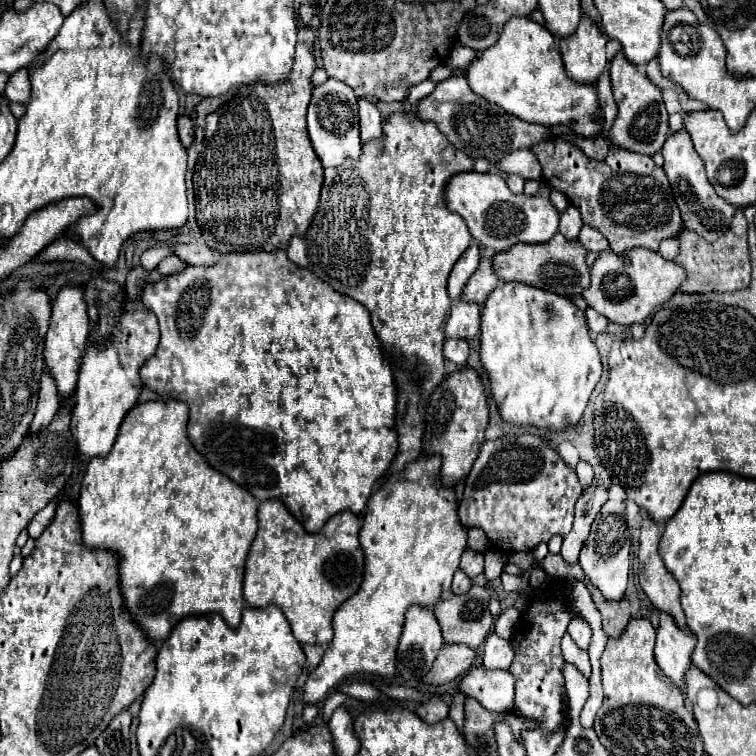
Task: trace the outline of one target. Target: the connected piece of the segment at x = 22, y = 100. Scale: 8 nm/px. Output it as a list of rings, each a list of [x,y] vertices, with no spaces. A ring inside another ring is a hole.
[[[27,70],[11,74],[11,80],[9,80],[7,88],[5,88],[5,98],[7,98],[9,102],[17,102],[17,104],[27,106],[27,102],[29,102],[29,98],[31,98],[31,88],[29,88],[29,74],[27,74]]]

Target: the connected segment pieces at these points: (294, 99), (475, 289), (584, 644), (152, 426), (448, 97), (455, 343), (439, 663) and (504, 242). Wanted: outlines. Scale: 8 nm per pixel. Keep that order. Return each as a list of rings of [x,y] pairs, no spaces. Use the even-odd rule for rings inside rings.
[[[297,20],[297,32],[303,32],[297,40],[297,54],[289,76],[277,84],[253,82],[243,84],[237,94],[225,102],[219,110],[207,116],[203,150],[199,152],[193,186],[197,222],[203,232],[203,240],[209,248],[225,252],[271,252],[281,250],[289,244],[291,236],[303,236],[315,208],[319,204],[319,192],[323,184],[323,166],[309,142],[305,114],[311,100],[313,84],[311,74],[315,72],[315,56],[311,52],[309,26]]]
[[[483,254],[481,262],[479,262],[479,268],[471,276],[471,280],[467,282],[467,288],[463,290],[461,298],[463,300],[475,300],[477,304],[483,304],[487,300],[487,296],[491,294],[491,290],[495,290],[499,284],[501,284],[501,280],[493,272],[491,254]]]
[[[583,618],[571,620],[567,632],[571,634],[571,638],[573,638],[583,650],[589,648],[589,642],[591,642],[591,628],[589,628],[589,624],[587,624]]]
[[[163,398],[155,402],[143,402],[137,404],[123,420],[119,428],[119,436],[107,456],[93,456],[87,464],[87,472],[81,484],[81,494],[79,494],[79,516],[81,516],[81,526],[83,526],[83,542],[91,548],[103,548],[103,550],[115,550],[121,558],[119,566],[119,576],[121,576],[121,592],[125,600],[125,608],[133,614],[133,618],[139,622],[139,626],[149,634],[153,642],[161,642],[169,636],[171,628],[183,618],[191,614],[221,614],[225,622],[231,628],[237,628],[241,622],[241,610],[243,610],[243,574],[245,574],[245,562],[247,552],[251,548],[251,542],[257,534],[259,520],[257,520],[257,508],[259,502],[239,484],[217,472],[215,468],[209,466],[209,462],[195,450],[195,446],[189,440],[187,434],[187,422],[189,422],[189,406],[185,402],[173,400],[173,398]]]
[[[459,74],[439,82],[433,94],[419,102],[419,116],[423,116],[423,120],[435,122],[457,150],[467,152],[471,158],[487,158],[489,162],[499,162],[503,156],[515,150],[531,148],[537,142],[547,140],[551,134],[549,128],[523,122],[521,118],[507,114],[497,104],[487,102],[475,94],[467,84],[467,78]]]
[[[449,338],[443,344],[443,354],[447,360],[455,362],[457,366],[463,366],[467,362],[467,356],[469,356],[469,346],[463,338]]]
[[[443,644],[433,668],[427,672],[425,682],[429,684],[447,684],[459,674],[467,672],[473,664],[475,650],[465,644]]]
[[[467,172],[453,176],[447,184],[447,206],[457,212],[469,226],[469,232],[475,240],[479,240],[485,248],[503,252],[519,242],[541,244],[549,242],[559,230],[559,212],[553,208],[549,200],[551,188],[541,182],[541,188],[535,196],[513,194],[505,178],[501,174],[479,174]]]

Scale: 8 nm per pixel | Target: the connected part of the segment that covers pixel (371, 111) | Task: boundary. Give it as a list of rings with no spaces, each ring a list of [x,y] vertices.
[[[359,98],[359,126],[361,126],[361,140],[363,142],[381,136],[381,128],[383,128],[381,112],[367,98]]]

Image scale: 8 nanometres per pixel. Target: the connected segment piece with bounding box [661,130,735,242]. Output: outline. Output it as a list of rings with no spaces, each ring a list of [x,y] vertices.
[[[685,130],[669,134],[661,154],[665,158],[663,170],[671,182],[673,192],[675,192],[675,200],[679,204],[685,228],[697,232],[699,236],[703,236],[709,242],[715,242],[719,236],[723,236],[723,232],[729,230],[735,208],[731,204],[727,204],[723,198],[719,198],[717,192],[713,190],[713,186],[709,184],[705,168],[703,168],[703,160],[697,154],[697,150],[693,148],[693,142]]]

